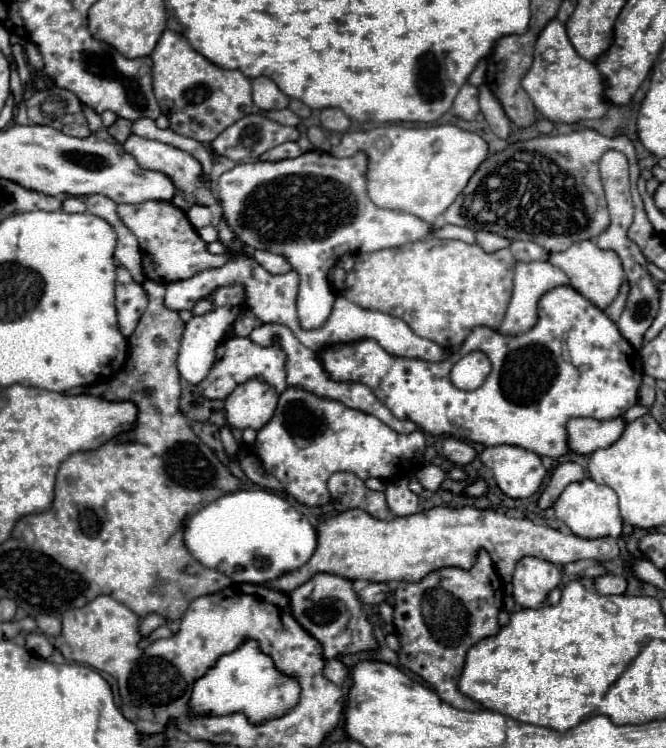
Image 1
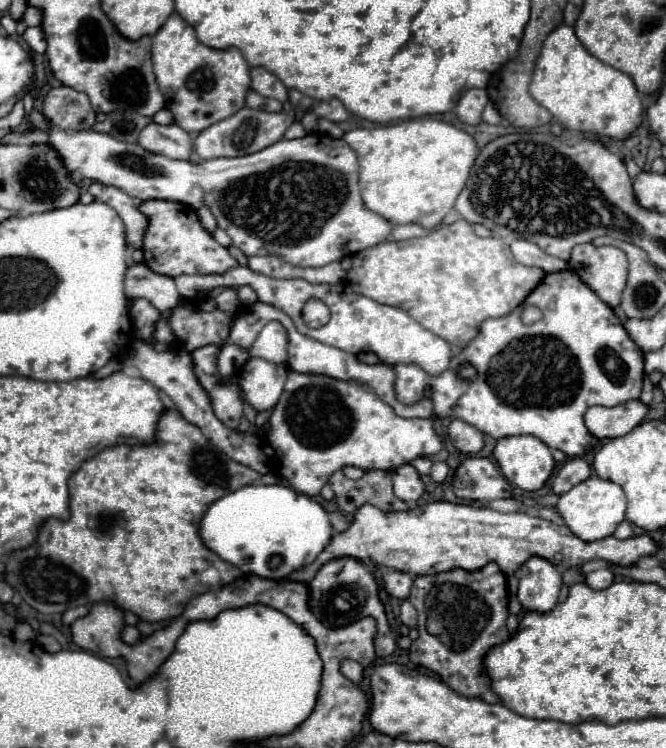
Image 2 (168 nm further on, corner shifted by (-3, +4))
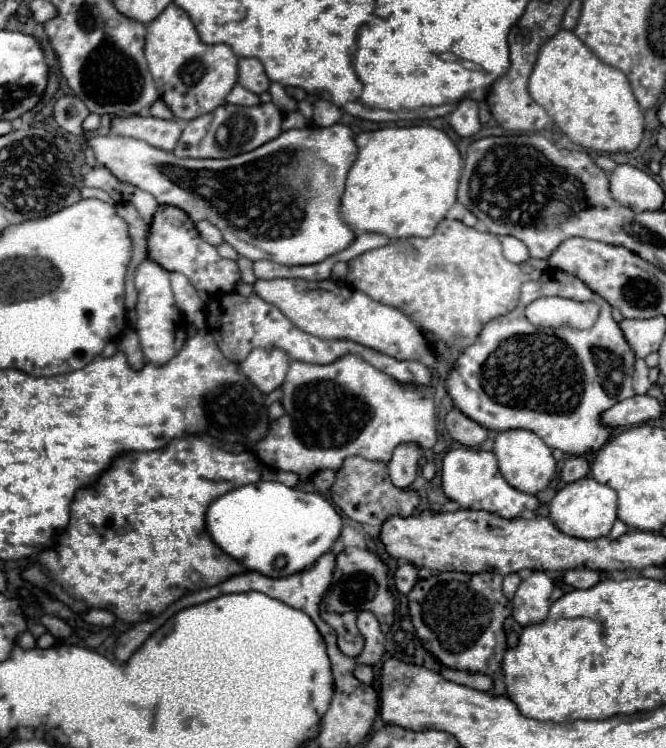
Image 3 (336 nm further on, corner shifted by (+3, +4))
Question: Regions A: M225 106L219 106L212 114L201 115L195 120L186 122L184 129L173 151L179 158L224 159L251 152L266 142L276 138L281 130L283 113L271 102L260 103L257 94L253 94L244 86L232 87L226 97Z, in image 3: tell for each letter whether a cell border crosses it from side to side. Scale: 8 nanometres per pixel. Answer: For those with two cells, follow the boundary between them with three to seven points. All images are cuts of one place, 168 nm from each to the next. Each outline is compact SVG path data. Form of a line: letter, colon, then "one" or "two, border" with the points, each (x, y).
A: two, border (227, 103), (244, 106), (260, 104)

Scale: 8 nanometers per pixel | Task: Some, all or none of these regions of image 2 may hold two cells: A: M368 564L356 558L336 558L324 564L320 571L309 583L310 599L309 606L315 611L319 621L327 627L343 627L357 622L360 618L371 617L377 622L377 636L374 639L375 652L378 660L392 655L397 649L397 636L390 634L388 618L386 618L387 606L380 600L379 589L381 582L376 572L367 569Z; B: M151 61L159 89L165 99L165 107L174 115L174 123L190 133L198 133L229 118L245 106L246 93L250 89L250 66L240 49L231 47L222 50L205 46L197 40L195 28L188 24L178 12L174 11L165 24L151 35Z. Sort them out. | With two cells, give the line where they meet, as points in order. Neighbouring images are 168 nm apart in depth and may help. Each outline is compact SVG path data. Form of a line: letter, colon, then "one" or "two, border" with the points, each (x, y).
A: one
B: one

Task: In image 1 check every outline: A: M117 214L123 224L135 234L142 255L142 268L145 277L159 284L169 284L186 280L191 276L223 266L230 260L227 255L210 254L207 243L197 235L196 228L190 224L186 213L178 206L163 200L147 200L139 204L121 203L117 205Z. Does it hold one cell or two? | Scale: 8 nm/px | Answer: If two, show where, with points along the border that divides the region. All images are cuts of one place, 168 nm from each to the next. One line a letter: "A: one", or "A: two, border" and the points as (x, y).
A: one

